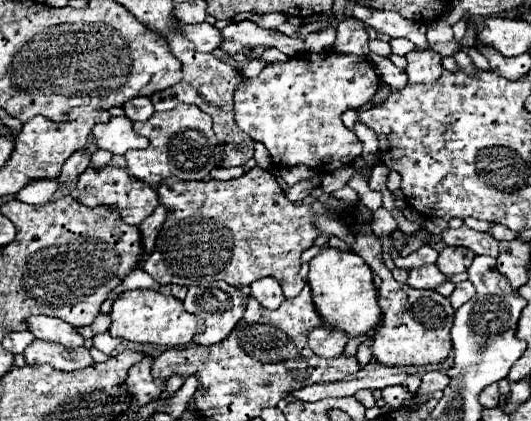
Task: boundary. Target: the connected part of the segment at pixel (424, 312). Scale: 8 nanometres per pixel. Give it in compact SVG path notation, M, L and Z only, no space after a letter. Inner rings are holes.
M377 261L371 267L383 283L379 287L379 307L383 311L383 319L377 335L371 341L371 353L381 365L437 365L451 351L451 325L453 325L453 307L447 297L437 291L413 289L405 283L393 279L391 271Z

